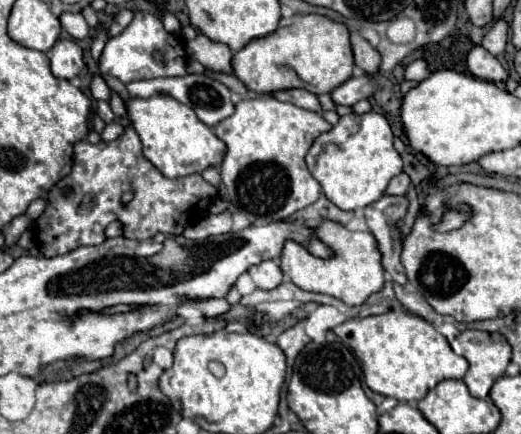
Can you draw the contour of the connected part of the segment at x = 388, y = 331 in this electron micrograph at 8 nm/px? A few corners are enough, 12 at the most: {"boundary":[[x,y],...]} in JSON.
{"boundary":[[401,307],[333,331],[361,361],[367,387],[419,401],[463,379],[431,323]]}

